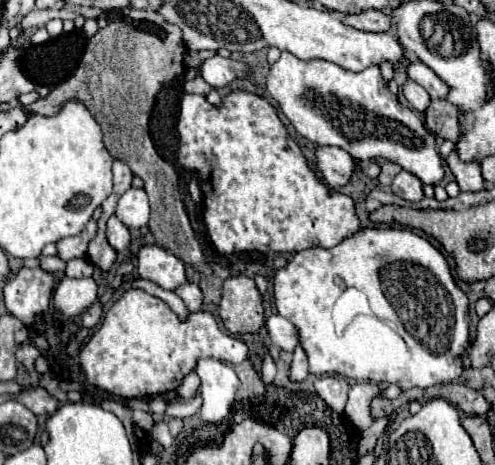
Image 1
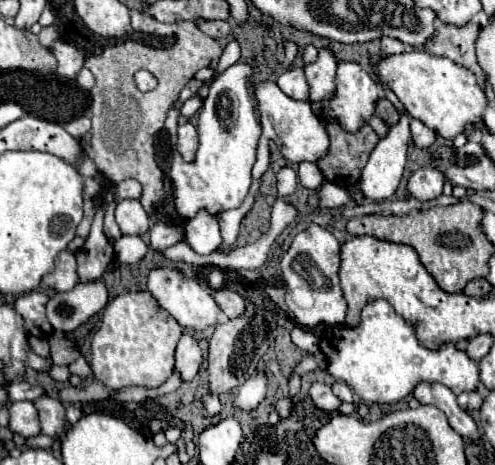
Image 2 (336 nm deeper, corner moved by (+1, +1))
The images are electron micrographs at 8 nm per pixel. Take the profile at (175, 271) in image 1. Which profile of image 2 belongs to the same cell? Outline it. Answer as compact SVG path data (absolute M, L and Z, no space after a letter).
M154 268L148 276L148 290L156 298L158 306L164 308L178 324L186 330L202 332L210 326L216 326L220 322L220 306L212 298L212 290L206 284L200 284L194 278L186 278L176 270L166 268Z

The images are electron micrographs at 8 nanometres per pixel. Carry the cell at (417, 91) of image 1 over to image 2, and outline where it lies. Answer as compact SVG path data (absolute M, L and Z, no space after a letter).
M410 120L410 130L412 130L412 140L418 148L430 148L436 140L436 132L426 128L420 120Z

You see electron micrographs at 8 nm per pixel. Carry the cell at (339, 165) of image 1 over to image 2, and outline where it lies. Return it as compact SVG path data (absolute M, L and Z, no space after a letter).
M272 80L254 84L254 96L258 100L258 112L260 112L264 136L276 142L276 146L280 148L284 158L298 164L298 162L304 162L304 160L316 162L318 156L326 154L330 140L326 136L326 128L322 128L320 118L312 112L310 102L292 100Z

